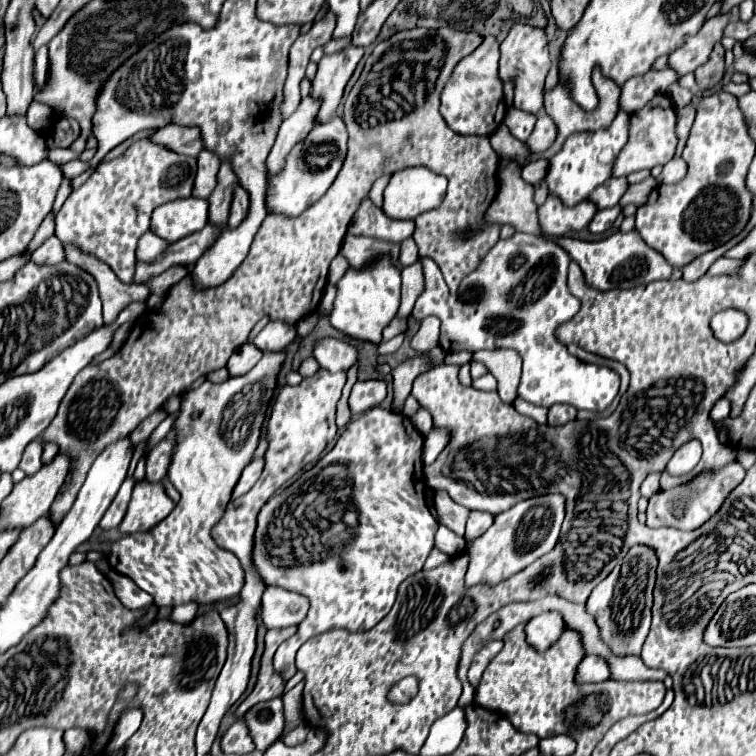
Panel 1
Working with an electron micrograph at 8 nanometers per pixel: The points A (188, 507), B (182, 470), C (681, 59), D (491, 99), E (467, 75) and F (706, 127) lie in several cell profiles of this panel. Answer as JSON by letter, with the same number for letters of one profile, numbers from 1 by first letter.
{"A":1,"B":1,"C":2,"D":3,"E":3,"F":4}

